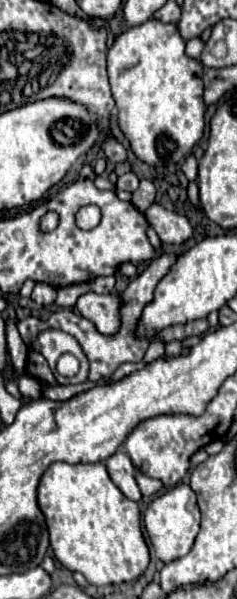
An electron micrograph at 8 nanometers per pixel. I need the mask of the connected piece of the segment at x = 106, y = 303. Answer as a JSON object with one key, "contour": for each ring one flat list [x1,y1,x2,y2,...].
{"contour":[[86,293,78,299,76,307,78,307,80,315,86,317,88,321,92,321,94,327,102,335,112,337,120,329,122,305,124,305,124,301,122,301,122,295,118,295,118,293,106,293,106,295]]}

